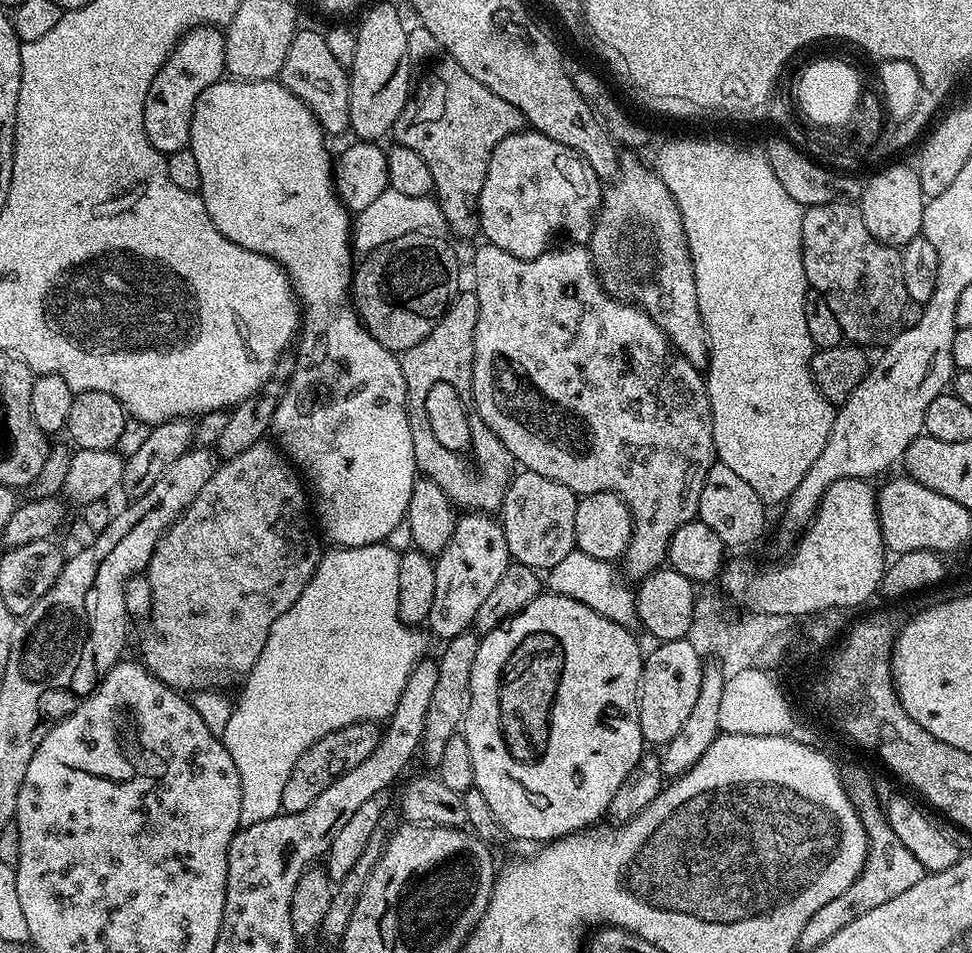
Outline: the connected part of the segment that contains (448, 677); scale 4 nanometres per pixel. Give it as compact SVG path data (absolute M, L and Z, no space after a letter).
M469 630L458 634L453 640L443 645L444 653L438 656L438 682L434 686L434 695L430 697L430 706L426 710L424 733L420 739L419 751L424 752L424 760L432 766L439 765L442 750L446 750L446 742L461 731L464 720L470 710L470 670L474 670L474 658L478 654L480 636Z

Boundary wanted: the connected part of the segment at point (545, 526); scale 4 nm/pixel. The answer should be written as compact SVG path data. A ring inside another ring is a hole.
M527 470L517 471L498 513L506 534L509 557L517 564L525 564L537 570L558 566L558 562L562 562L562 558L566 558L566 554L573 552L576 547L574 510L577 499L577 493L562 486L562 482L542 478L542 474Z

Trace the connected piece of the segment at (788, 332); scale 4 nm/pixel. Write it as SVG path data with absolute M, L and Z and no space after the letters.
M684 136L681 140L665 139L664 150L660 154L660 168L655 173L674 194L674 202L678 202L678 210L682 214L682 226L686 230L686 238L690 246L690 258L694 266L694 282L698 286L698 310L702 314L702 322L708 335L708 366L706 383L708 385L708 401L712 407L712 433L716 447L716 459L721 464L730 466L734 474L738 474L765 502L765 505L783 505L794 490L798 490L798 482L806 478L806 470L818 462L818 454L822 454L822 446L826 446L826 438L830 438L832 423L836 417L834 406L818 390L812 380L812 339L810 330L806 330L806 298L810 295L806 270L802 266L802 205L794 202L790 194L786 194L782 182L778 182L774 170L770 170L770 162L763 151L755 152L752 148L743 148L740 144L731 144L728 140L699 140L696 136Z

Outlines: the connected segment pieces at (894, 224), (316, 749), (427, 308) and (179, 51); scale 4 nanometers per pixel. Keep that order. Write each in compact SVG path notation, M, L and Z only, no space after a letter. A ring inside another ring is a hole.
M892 164L872 176L864 184L864 193L860 196L858 207L866 230L874 234L884 244L903 246L910 238L921 235L924 227L924 206L926 197L918 182L915 167L904 164Z
M363 720L342 730L334 730L326 734L326 738L318 738L318 742L306 749L298 762L294 762L294 770L290 770L290 778L286 778L286 786L282 789L281 809L284 812L306 810L306 806L310 806L310 802L314 802L314 798L318 798L318 794L326 790L326 786L338 782L342 774L350 774L354 766L366 762L366 758L374 754L381 735L382 728L379 723Z
M431 231L411 232L378 250L367 253L364 260L355 265L352 274L351 297L360 321L367 326L370 334L394 353L418 346L452 305L460 285L460 260L456 252Z
M216 26L191 28L181 36L168 55L168 61L162 70L158 70L154 82L150 82L144 103L144 133L146 138L150 138L150 146L165 154L188 147L190 122L198 94L202 94L206 86L214 86L226 76L224 37L225 33Z

